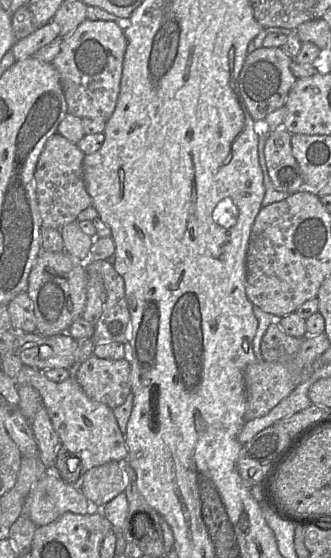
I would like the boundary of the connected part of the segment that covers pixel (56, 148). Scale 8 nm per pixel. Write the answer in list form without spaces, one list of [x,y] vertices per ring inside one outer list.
[[[58,133],[47,140],[34,173],[42,228],[61,229],[75,222],[81,211],[92,206],[92,199],[87,192],[83,177],[84,156],[75,144]]]

